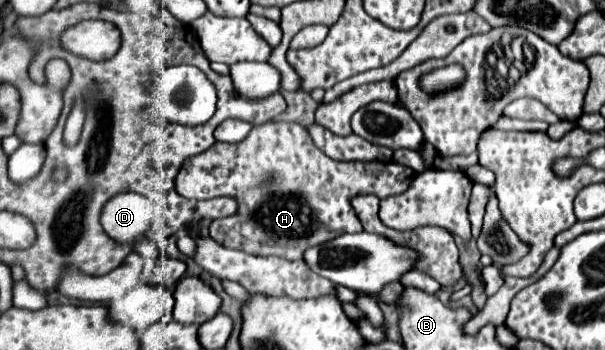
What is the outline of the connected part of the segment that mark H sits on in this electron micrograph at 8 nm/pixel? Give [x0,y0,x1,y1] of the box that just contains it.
[175,122,414,260]

